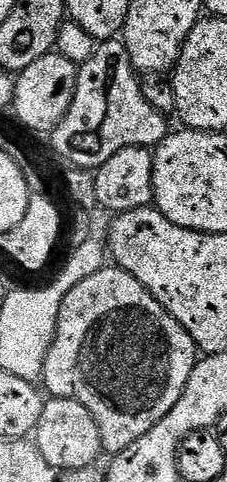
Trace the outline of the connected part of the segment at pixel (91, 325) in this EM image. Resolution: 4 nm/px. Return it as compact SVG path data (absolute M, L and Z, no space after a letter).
M101 273L93 274L78 283L65 297L63 308L59 310L59 320L55 330L55 340L46 359L43 360L41 372L42 386L47 386L46 394L57 399L73 399L85 405L87 411L97 421L99 439L107 451L127 453L140 439L146 437L161 420L181 401L191 380L191 373L197 362L197 348L189 333L185 339L171 339L175 335L173 327L157 327L155 299L147 298L144 292L135 289L131 299L123 287L115 287L111 295L119 299L114 303L105 292L101 291Z

